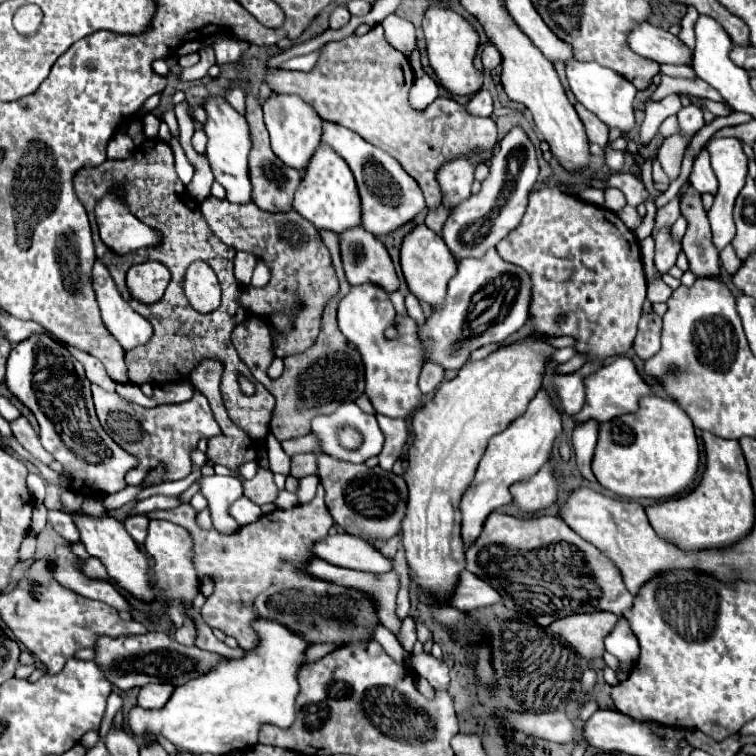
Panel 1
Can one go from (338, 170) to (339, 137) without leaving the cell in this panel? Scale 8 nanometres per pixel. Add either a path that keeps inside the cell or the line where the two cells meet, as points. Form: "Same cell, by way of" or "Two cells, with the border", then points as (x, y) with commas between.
Two cells, with the border (322, 142), (329, 144), (343, 157), (345, 163), (349, 165), (353, 172), (362, 205), (361, 226)

